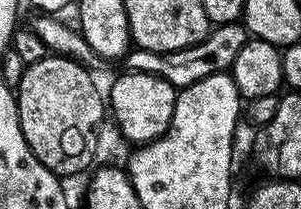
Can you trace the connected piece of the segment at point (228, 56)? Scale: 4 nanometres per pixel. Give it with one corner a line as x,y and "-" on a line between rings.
240,21
223,22
214,25
203,40
191,44
182,50
172,50
166,54
160,54
154,50
140,48
130,49
123,62
129,70
138,70
159,76
167,80
172,86
184,88
203,80
212,74
228,71
232,67
235,56
239,56
239,48
247,40
247,31

